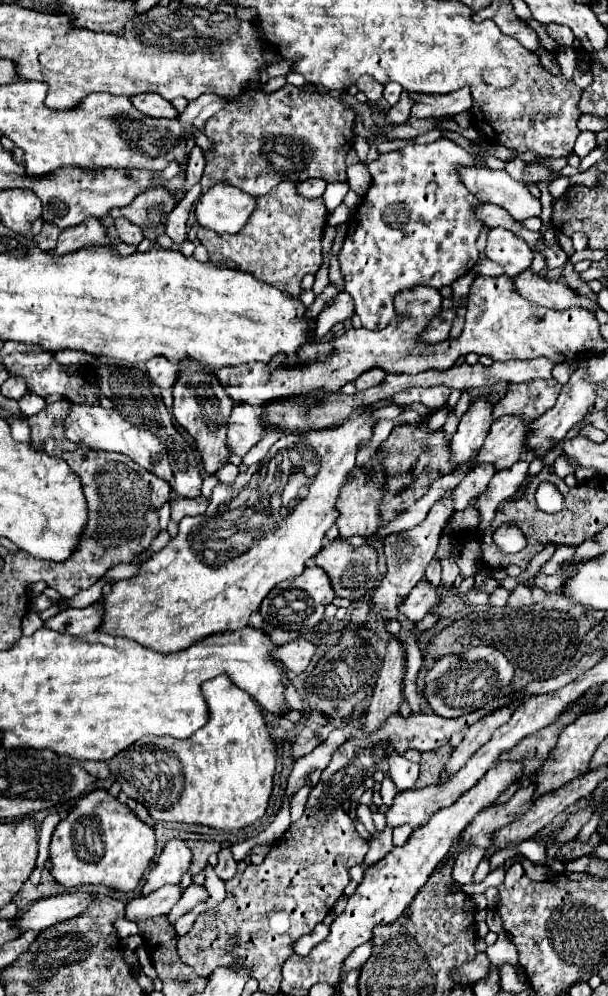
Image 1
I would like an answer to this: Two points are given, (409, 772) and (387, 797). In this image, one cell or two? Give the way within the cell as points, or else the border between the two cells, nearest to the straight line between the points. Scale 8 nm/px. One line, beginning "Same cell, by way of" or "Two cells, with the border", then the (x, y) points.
Two cells, with the border (388, 774), (388, 776), (391, 778), (391, 781), (395, 783), (395, 787), (397, 787), (398, 794)

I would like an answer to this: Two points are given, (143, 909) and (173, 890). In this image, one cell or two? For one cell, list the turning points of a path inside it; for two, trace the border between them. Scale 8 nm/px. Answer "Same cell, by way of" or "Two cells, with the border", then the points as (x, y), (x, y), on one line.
Same cell, by way of (156, 900)

